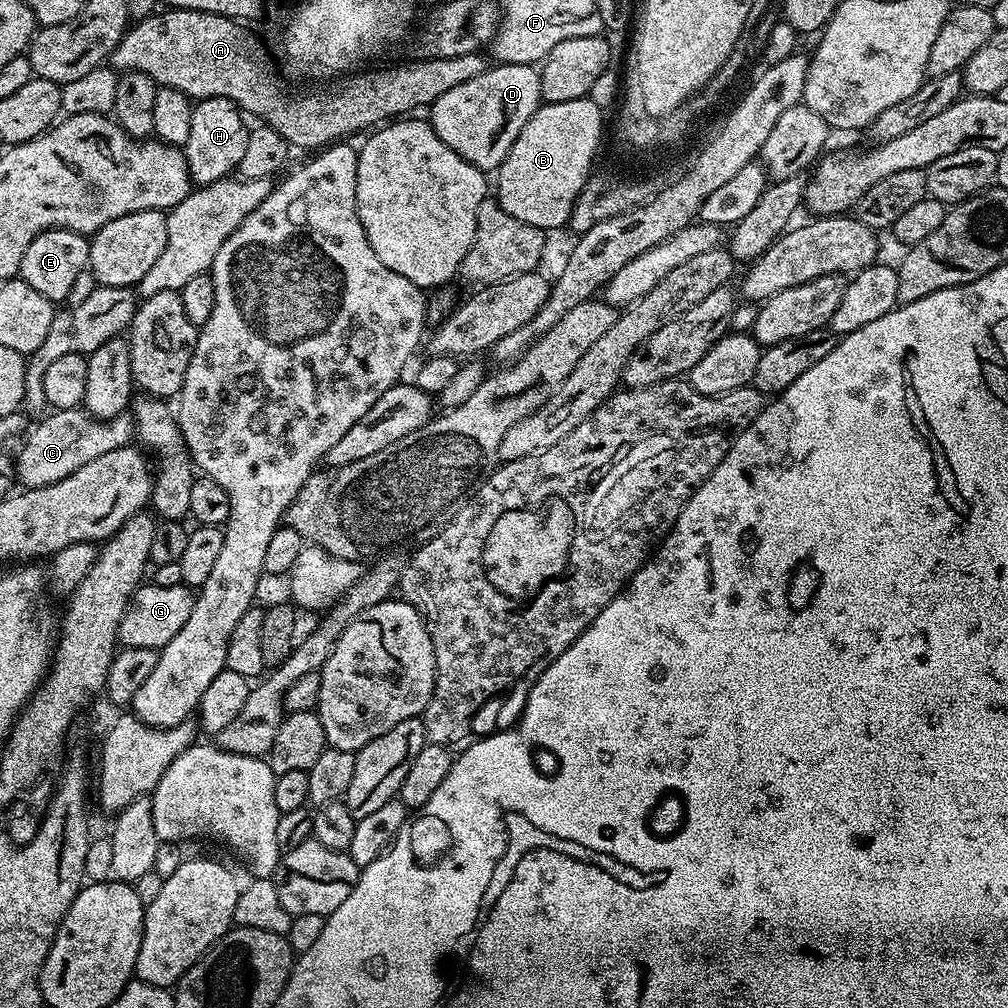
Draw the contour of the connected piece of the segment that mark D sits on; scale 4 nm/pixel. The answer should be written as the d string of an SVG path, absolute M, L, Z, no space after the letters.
M497 63L495 67L488 66L477 77L447 90L430 105L430 123L434 134L438 134L438 138L442 138L442 142L446 142L450 150L454 150L454 154L466 158L466 162L482 169L485 174L495 173L502 166L506 154L510 154L510 146L514 146L518 134L522 134L522 126L530 122L542 103L540 73L533 65Z

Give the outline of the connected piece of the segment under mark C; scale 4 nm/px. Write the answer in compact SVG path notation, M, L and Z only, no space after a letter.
M83 407L61 408L45 415L40 425L33 427L31 431L23 437L24 445L20 448L20 453L14 456L14 476L17 481L20 480L25 489L41 488L50 486L86 466L86 462L94 462L94 458L102 458L102 454L110 454L110 450L129 447L134 440L134 421L131 415L116 416L112 420L99 420L90 413L84 411Z

